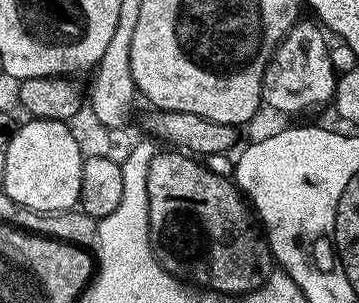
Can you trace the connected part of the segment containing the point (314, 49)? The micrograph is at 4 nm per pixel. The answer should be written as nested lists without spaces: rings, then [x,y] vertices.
[[[297,22],[287,31],[287,37],[277,46],[263,75],[262,103],[287,116],[315,112],[326,104],[328,107],[335,98],[337,71],[331,61],[331,52],[327,49],[328,37],[318,23],[303,23]]]

